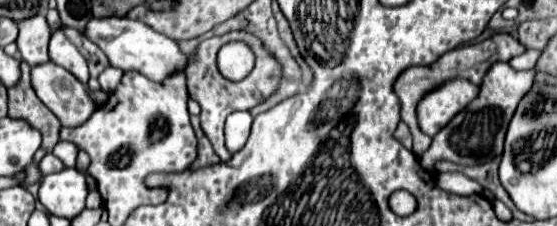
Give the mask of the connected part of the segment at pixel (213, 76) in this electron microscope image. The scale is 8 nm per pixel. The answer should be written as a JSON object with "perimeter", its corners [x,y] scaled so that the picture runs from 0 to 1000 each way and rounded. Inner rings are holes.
{"perimeter":[[[411,142],[411,150],[400,150],[400,159],[364,177],[357,195],[354,230],[350,230],[350,257],[339,257],[339,310],[332,319],[332,336],[336,336],[339,425],[346,442],[354,442],[357,469],[361,469],[357,504],[361,566],[372,593],[372,611],[379,619],[379,637],[386,655],[386,681],[397,699],[397,717],[404,717],[404,708],[415,699],[415,673],[404,646],[404,522],[415,496],[425,496],[425,487],[451,487],[454,469],[461,469],[465,451],[483,434],[497,398],[497,363],[504,354],[504,292],[497,292],[497,274],[490,274],[487,239],[476,239],[476,212],[469,204],[469,177],[454,168],[454,150],[447,150],[447,142]],[[418,177],[443,186],[451,204],[454,239],[458,239],[454,310],[447,319],[443,345],[436,345],[429,363],[408,354],[390,301],[390,230],[397,221],[400,195],[418,186]]]}

